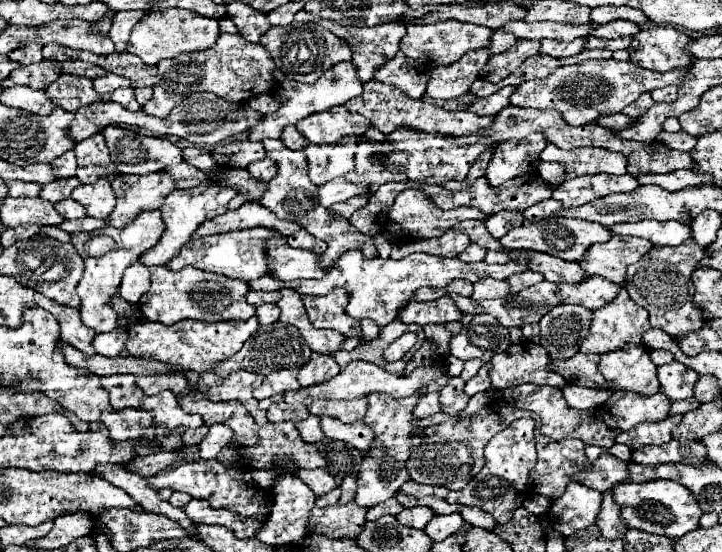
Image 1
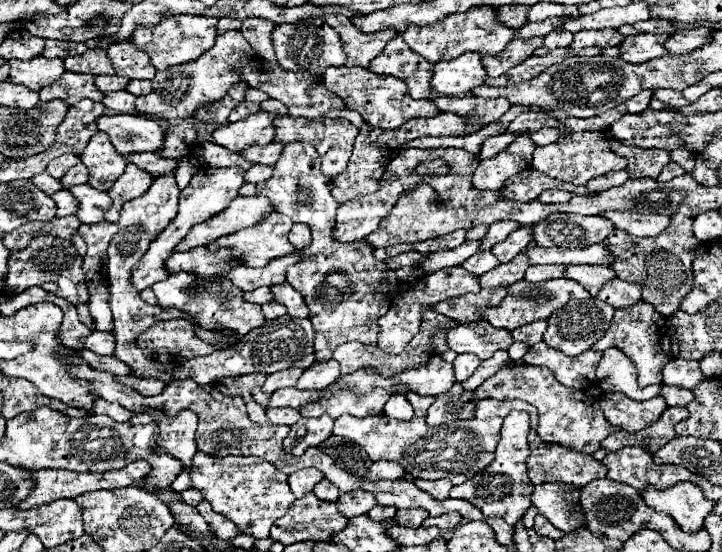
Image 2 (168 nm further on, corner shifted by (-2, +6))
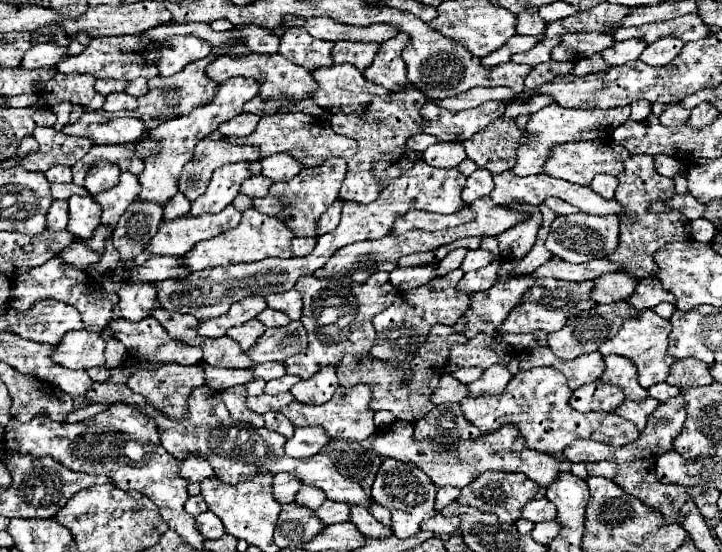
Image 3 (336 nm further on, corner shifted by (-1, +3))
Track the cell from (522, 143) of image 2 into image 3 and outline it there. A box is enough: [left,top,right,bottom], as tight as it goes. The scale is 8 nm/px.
[461,168,493,204]

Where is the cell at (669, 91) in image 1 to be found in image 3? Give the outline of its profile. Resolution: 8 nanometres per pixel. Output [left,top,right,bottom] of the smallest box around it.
[659,102,689,126]

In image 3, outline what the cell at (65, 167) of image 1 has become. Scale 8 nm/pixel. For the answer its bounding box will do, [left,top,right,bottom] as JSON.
[45,164,71,182]

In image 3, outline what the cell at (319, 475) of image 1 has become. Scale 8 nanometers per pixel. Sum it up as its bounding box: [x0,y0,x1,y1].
[273,472,303,504]

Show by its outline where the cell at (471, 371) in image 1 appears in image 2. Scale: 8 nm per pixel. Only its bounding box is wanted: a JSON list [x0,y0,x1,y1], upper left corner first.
[454,355,480,381]

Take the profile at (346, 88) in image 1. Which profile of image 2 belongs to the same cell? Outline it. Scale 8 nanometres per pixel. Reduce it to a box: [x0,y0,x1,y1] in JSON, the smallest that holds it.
[210,111,276,153]

